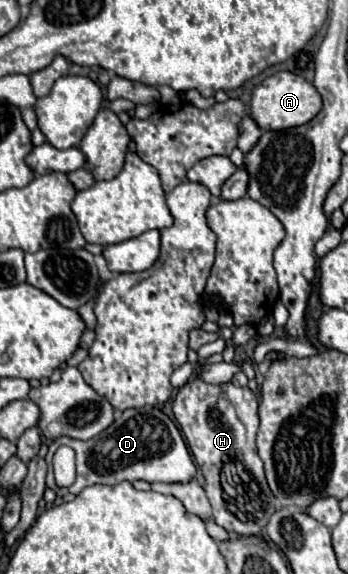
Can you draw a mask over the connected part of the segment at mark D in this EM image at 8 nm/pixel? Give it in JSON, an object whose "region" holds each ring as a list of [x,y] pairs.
{"region":[[[147,406],[147,408],[131,408],[117,416],[115,424],[107,428],[107,432],[101,432],[99,436],[81,442],[81,440],[71,440],[61,436],[59,440],[53,440],[49,444],[49,452],[45,456],[49,464],[49,474],[47,474],[47,486],[57,494],[63,496],[63,490],[55,486],[53,482],[53,468],[51,468],[51,458],[59,446],[71,446],[77,454],[77,480],[73,486],[67,488],[67,492],[79,494],[83,488],[93,486],[93,484],[119,484],[123,480],[135,482],[135,480],[145,480],[145,482],[163,482],[163,484],[175,484],[175,482],[191,482],[195,480],[197,468],[193,464],[193,458],[181,438],[179,428],[175,422],[165,416],[159,408]]]}

